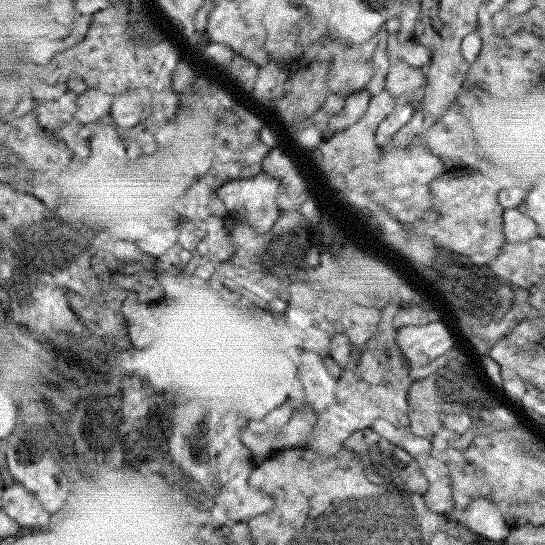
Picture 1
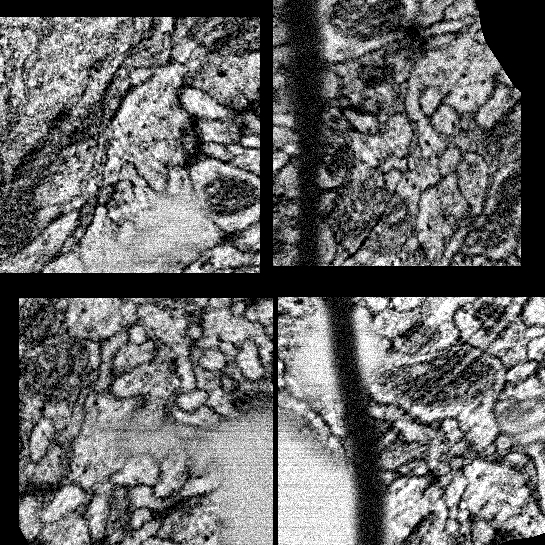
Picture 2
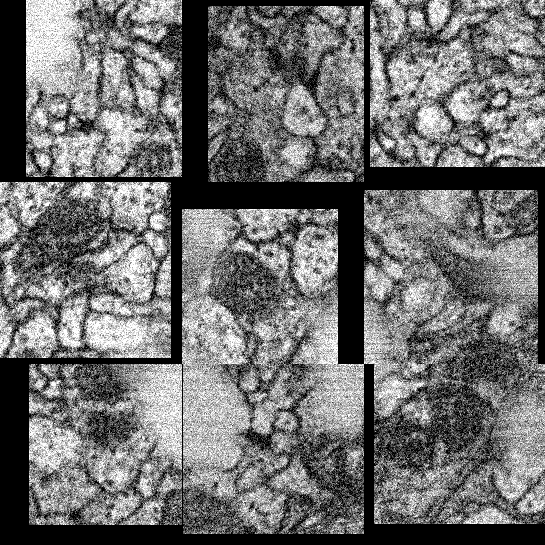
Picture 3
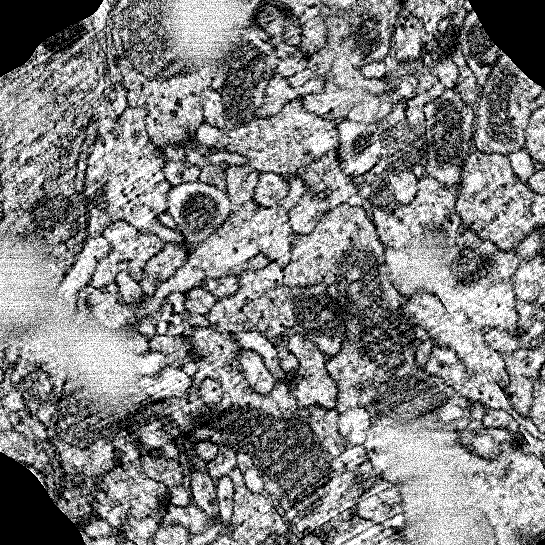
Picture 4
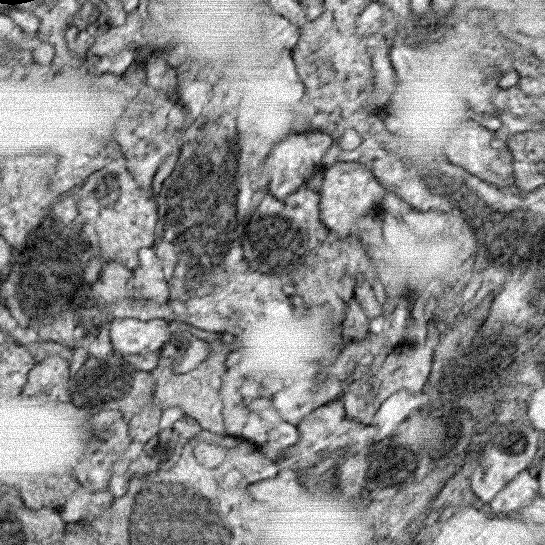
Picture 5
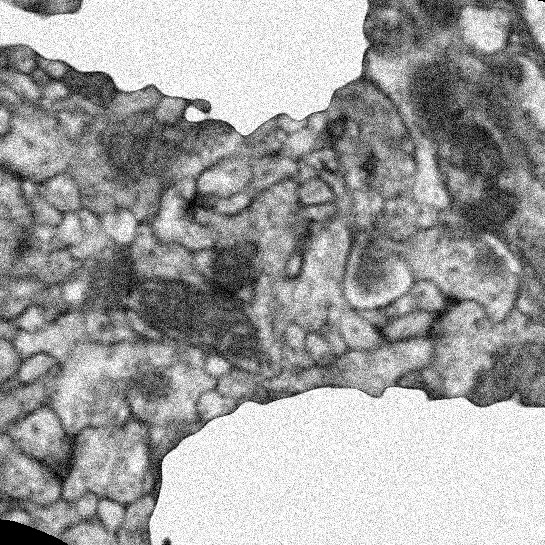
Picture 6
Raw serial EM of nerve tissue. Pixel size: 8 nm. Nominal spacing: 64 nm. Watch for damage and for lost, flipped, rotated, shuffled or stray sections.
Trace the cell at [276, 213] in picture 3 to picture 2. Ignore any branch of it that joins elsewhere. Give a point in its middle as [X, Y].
[331, 404]

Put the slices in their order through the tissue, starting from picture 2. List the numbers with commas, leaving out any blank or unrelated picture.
2, 4, 6, 1, 5, 3

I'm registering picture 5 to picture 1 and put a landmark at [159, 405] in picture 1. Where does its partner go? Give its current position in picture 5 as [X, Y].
[387, 447]

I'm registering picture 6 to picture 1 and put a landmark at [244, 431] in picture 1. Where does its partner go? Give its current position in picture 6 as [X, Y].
[425, 284]

